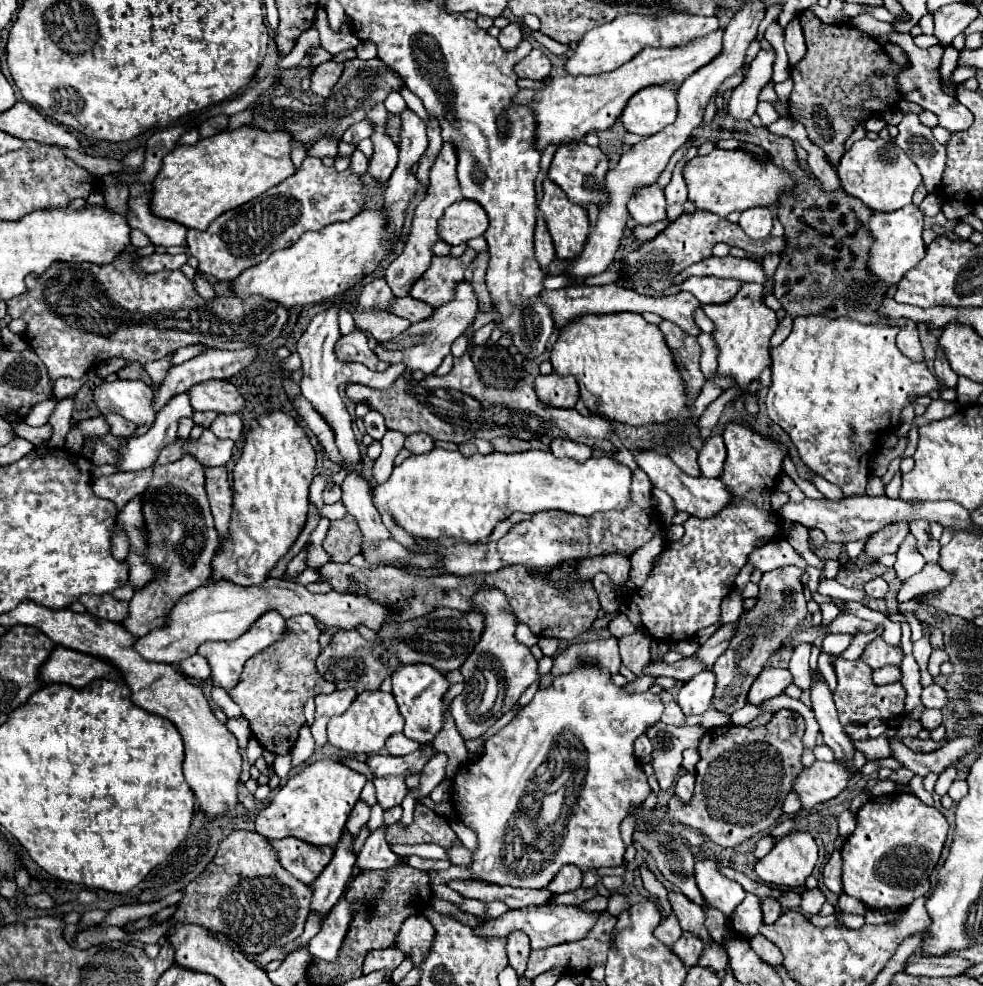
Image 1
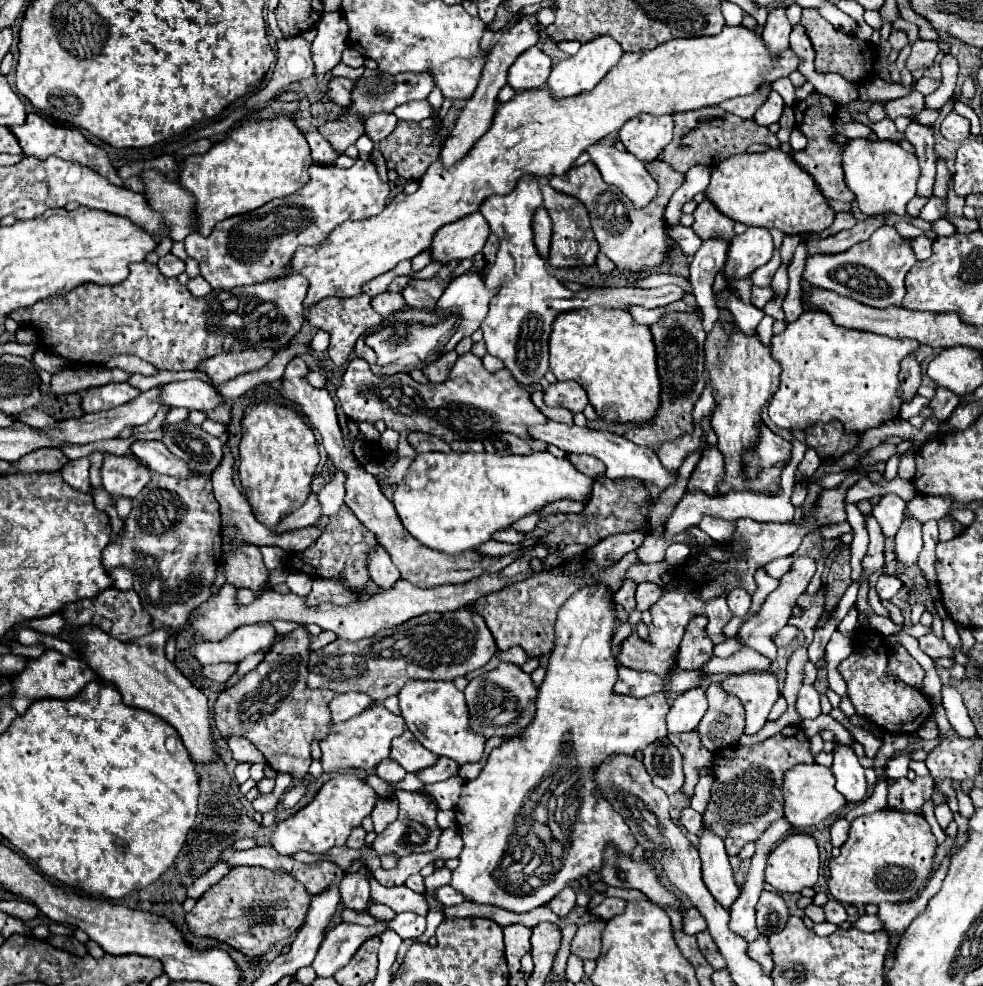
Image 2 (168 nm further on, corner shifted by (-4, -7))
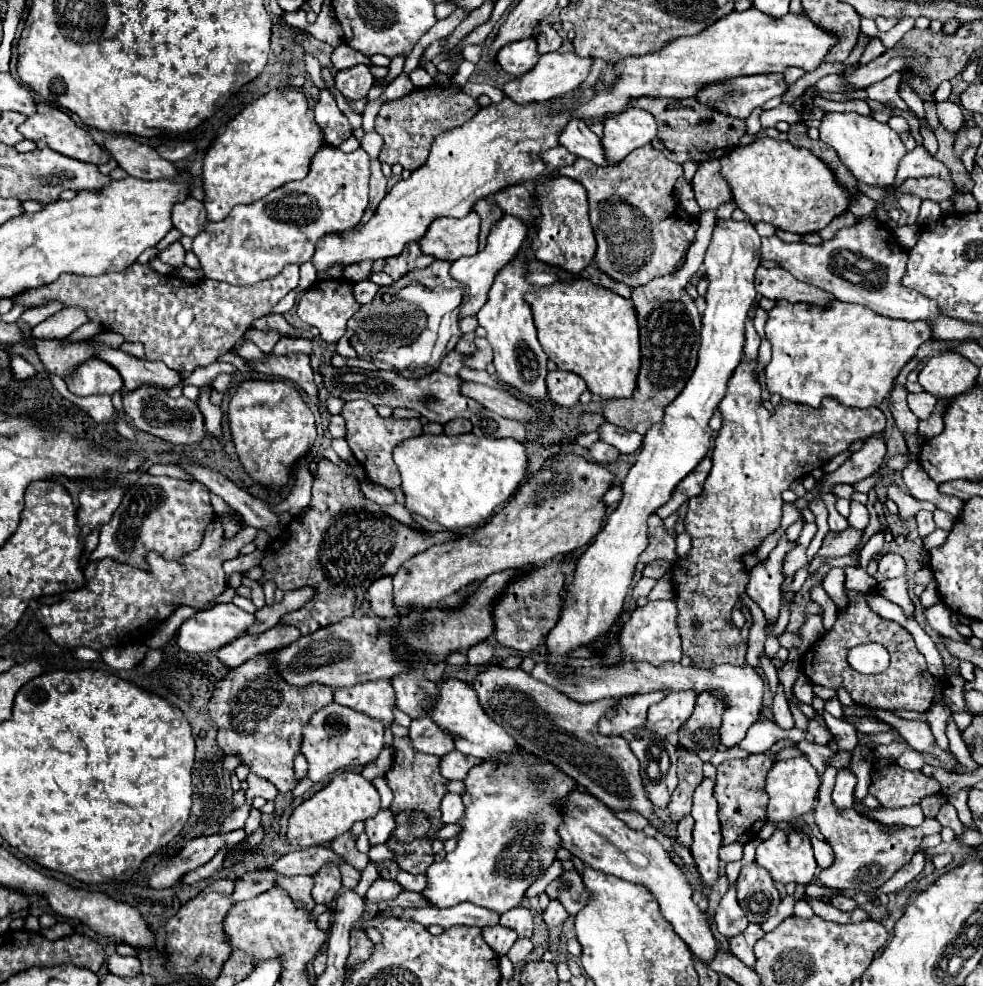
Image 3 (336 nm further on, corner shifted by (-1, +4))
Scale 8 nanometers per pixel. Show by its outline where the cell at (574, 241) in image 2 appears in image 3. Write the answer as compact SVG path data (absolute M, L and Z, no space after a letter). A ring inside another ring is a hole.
M554 177L538 185L538 205L542 211L542 221L538 229L540 247L536 249L536 259L574 275L586 269L596 253L596 239L588 219L586 189L568 177Z

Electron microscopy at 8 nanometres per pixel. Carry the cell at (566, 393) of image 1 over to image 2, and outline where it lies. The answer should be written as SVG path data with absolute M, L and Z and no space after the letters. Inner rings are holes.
M553 382L545 390L545 404L563 406L575 414L581 412L589 404L589 400L585 390L577 382Z

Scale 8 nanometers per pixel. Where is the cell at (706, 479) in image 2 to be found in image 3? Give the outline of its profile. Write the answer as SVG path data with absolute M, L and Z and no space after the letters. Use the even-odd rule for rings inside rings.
M708 457L702 459L700 465L698 465L688 477L684 477L684 481L680 481L680 485L676 485L676 489L674 489L674 493L672 493L668 505L662 505L656 513L658 513L662 519L666 519L666 517L672 515L682 503L686 503L690 497L700 495L700 493L702 493L702 487L704 487L704 481L706 481L706 477L708 477L710 467L712 467L712 461L710 461Z

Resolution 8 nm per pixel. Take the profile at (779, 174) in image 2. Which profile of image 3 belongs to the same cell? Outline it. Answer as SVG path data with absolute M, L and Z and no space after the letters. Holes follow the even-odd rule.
M756 139L746 147L736 147L720 159L722 175L730 183L734 201L752 223L764 221L776 229L796 235L818 233L834 217L848 211L854 195L850 195L838 181L832 169L816 159L814 153L798 149L788 141Z

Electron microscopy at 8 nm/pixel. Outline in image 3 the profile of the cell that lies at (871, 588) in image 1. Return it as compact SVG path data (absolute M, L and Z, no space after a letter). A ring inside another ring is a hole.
M888 553L888 555L884 555L884 557L880 559L878 571L880 571L880 573L886 573L888 579L900 577L900 575L906 571L906 561L904 561L902 555L898 555L898 553Z

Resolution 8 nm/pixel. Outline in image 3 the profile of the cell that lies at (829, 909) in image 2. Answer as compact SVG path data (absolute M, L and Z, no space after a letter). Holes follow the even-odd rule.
M848 895L834 897L834 899L832 899L832 905L834 905L836 909L840 909L840 911L854 911L854 909L858 907L858 903L856 903L852 897L848 897Z

